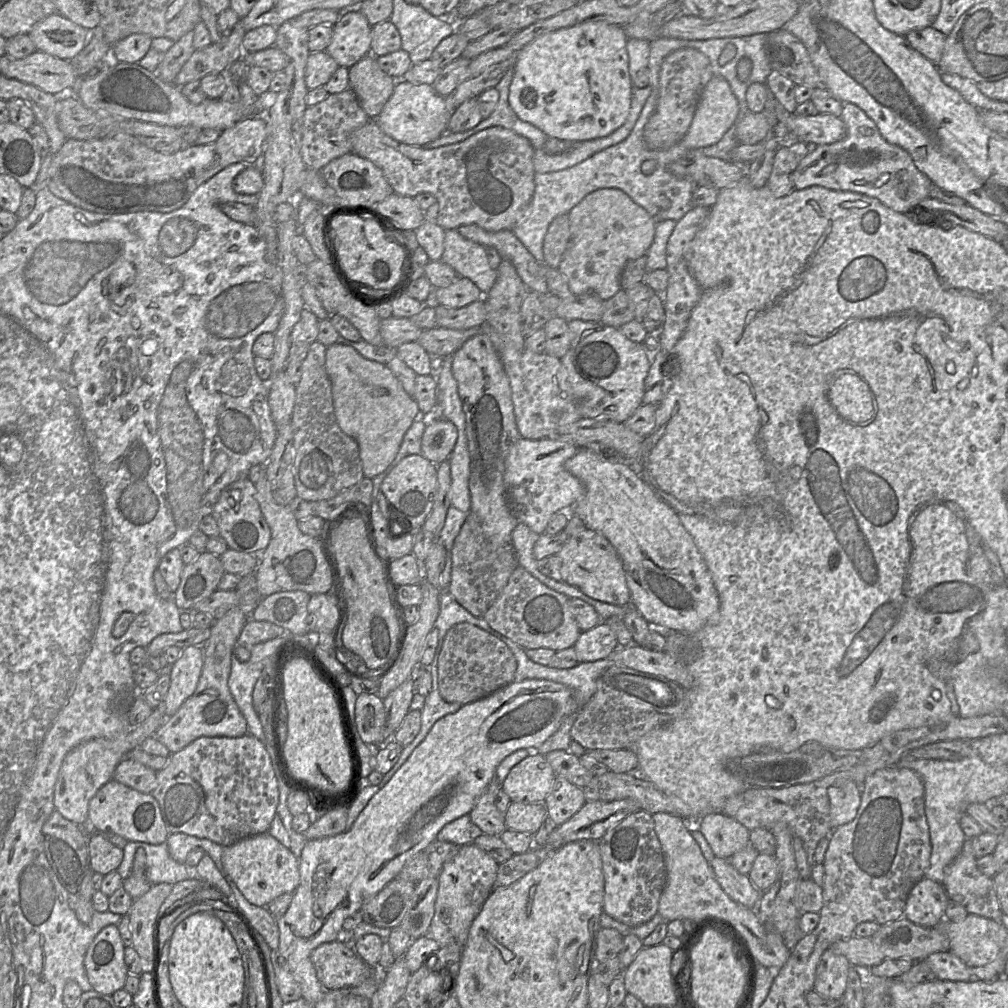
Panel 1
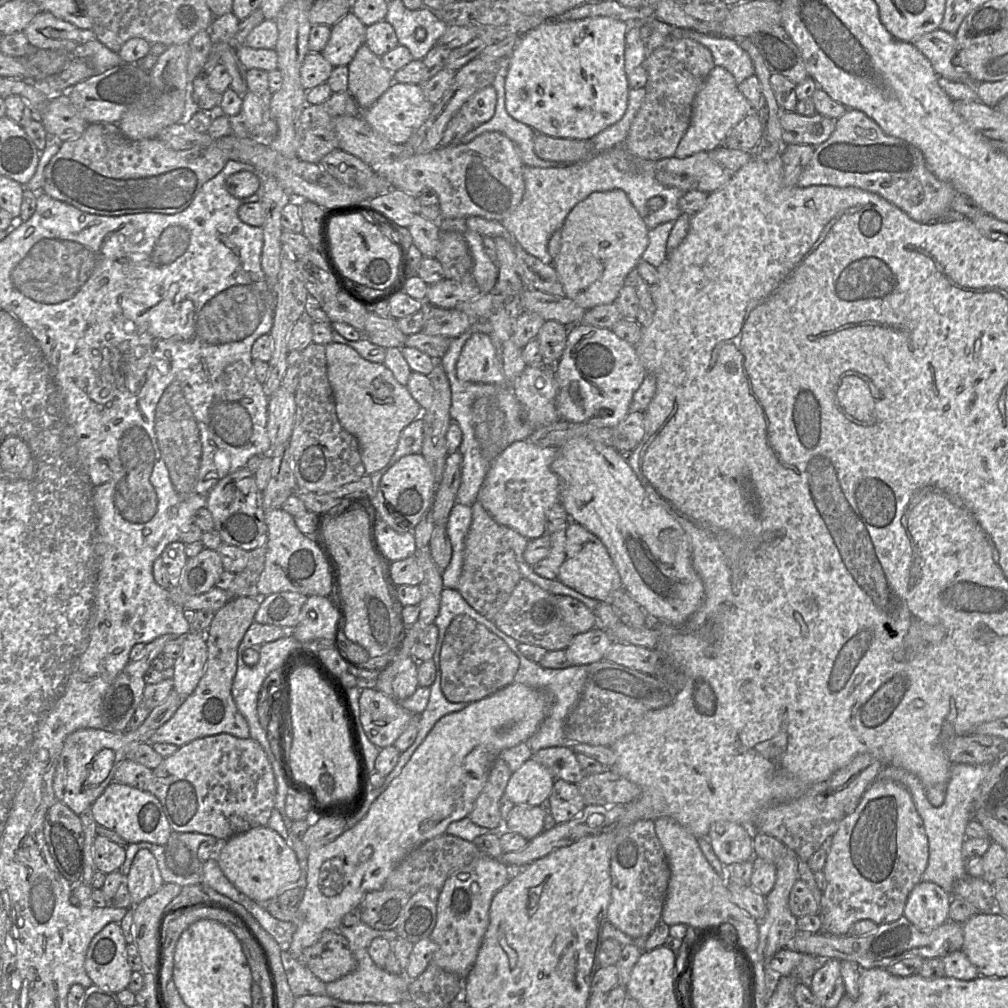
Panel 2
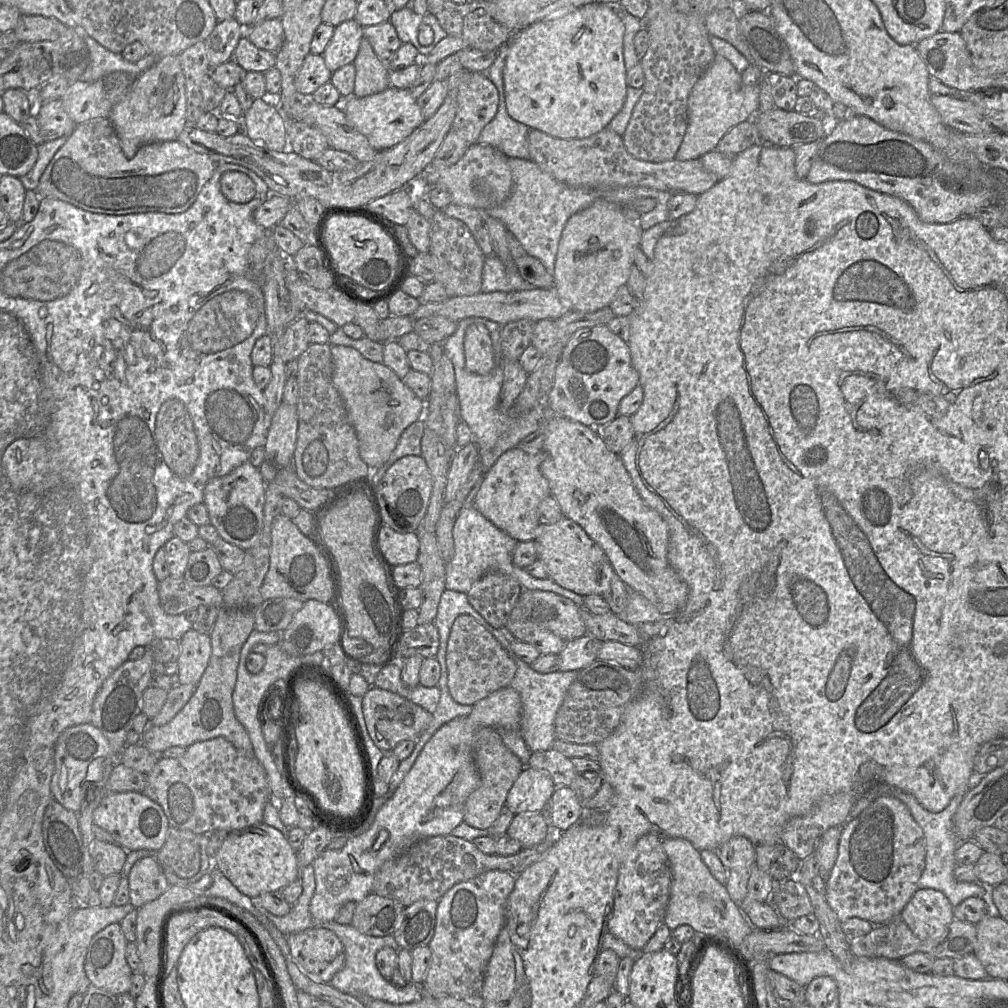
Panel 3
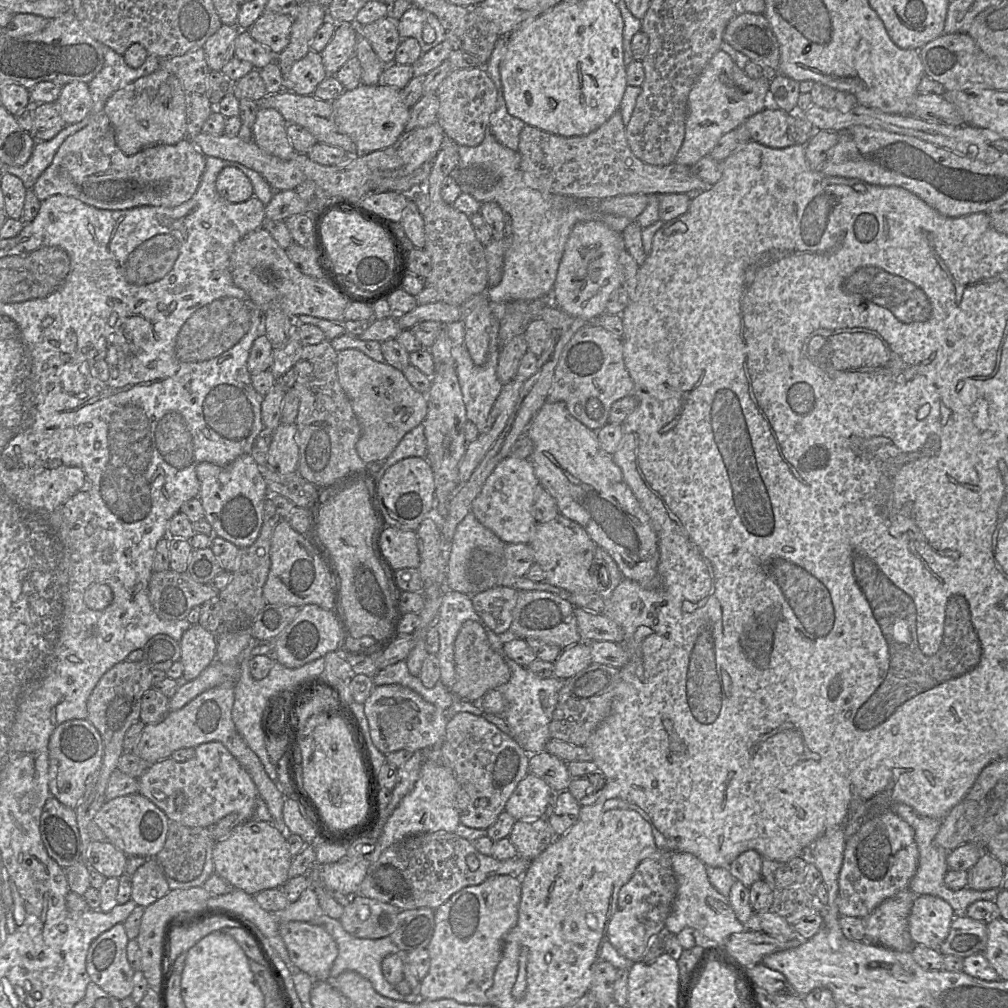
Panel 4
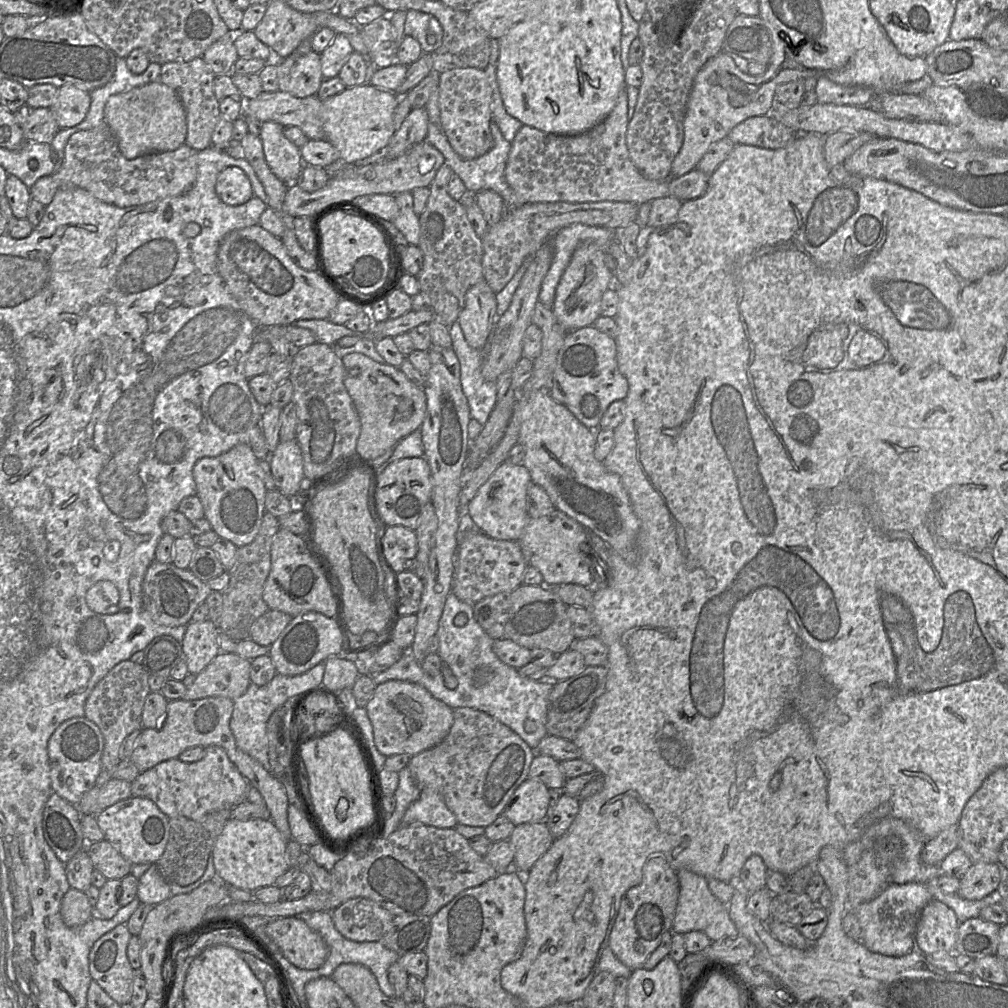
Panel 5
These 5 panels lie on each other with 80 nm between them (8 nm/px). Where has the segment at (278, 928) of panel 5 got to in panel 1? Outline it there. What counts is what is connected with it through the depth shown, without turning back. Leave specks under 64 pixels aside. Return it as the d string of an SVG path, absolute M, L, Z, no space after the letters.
M344 939L319 945L311 952L310 959L325 990L359 986L377 971L364 962Z

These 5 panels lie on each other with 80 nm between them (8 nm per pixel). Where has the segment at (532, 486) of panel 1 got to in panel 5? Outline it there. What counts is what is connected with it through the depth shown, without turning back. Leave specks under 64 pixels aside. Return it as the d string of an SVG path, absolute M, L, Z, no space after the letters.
M503 462L478 489L466 506L467 512L481 532L497 540L518 541L529 521L527 489L531 476L524 465Z

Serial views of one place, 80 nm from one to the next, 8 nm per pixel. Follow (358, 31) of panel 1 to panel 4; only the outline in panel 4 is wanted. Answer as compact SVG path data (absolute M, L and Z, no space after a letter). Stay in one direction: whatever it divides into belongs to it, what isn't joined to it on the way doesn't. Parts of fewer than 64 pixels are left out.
M335 23L333 37L321 52L328 76L334 74L355 55L357 26L354 23Z

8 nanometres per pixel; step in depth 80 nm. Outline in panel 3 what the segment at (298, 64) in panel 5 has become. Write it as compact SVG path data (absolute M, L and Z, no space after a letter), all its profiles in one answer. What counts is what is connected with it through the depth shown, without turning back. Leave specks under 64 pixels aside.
M309 53L296 75L295 88L301 97L310 97L316 89L330 82L331 77L332 72L322 55Z

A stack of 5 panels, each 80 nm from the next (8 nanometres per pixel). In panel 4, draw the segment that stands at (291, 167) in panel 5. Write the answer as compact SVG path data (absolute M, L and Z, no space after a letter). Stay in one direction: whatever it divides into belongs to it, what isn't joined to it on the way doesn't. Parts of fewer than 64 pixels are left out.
M259 108L251 128L253 141L266 153L281 159L289 159L297 152L287 136L287 125L277 110Z

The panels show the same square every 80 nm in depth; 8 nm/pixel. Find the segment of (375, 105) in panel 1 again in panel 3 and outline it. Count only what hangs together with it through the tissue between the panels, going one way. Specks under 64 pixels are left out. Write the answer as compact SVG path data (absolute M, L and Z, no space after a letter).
M363 37L353 61L356 69L353 96L363 98L386 90L389 86L389 68Z

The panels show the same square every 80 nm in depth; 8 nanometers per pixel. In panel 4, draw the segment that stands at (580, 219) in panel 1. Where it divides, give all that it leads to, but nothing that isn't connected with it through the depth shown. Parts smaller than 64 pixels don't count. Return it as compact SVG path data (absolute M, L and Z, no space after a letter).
M584 221L575 224L559 264L551 304L588 323L596 322L603 314L607 314L606 305L611 294L622 286L618 258L624 249L621 233L603 222Z

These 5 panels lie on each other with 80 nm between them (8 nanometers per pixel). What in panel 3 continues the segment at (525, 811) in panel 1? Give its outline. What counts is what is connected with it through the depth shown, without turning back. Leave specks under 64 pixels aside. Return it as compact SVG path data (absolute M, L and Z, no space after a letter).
M521 813L513 817L506 834L518 841L522 848L530 848L551 837L552 831L541 813Z

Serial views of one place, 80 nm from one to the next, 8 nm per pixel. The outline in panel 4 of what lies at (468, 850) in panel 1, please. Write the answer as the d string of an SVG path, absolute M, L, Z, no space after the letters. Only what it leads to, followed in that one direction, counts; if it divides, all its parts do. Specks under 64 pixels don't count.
M495 875L479 885L461 889L435 909L434 932L427 946L430 966L426 976L420 981L418 999L453 999L462 1004L489 1005L486 992L493 985L494 973L502 957L505 936L517 924L520 900L521 877Z

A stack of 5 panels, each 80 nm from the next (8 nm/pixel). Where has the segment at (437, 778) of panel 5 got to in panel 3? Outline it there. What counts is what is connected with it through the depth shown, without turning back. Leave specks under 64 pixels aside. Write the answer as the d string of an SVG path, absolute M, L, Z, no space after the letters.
M481 727L474 734L473 758L480 775L480 784L465 802L463 821L471 827L489 830L505 805L509 790L525 766L504 744L499 731L493 727Z

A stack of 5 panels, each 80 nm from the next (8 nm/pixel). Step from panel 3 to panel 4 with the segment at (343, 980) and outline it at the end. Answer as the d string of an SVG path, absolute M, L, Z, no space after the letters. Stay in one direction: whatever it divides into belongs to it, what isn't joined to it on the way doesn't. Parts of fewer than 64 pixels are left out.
M322 912L312 922L323 927L333 937L338 946L338 955L330 970L330 981L334 980L344 971L354 971L369 980L375 991L384 997L408 1003L418 1000L417 992L410 995L401 995L383 975L381 969L382 960L388 955L400 954L398 947L392 942L389 936L380 939L356 938L345 931L339 920L333 919Z

